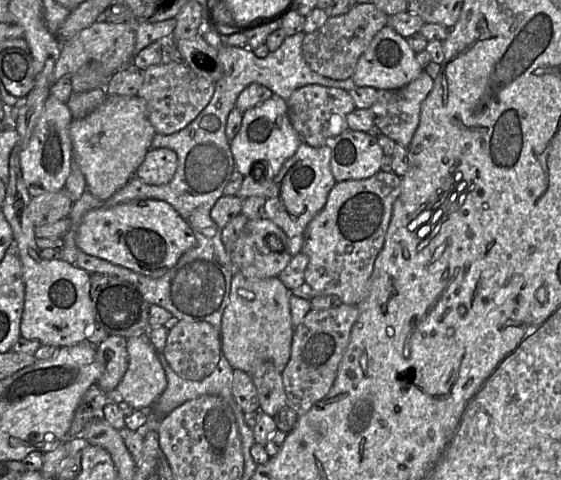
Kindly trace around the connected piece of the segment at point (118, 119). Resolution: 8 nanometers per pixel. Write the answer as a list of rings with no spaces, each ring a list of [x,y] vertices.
[[[137,95],[107,96],[90,114],[73,119],[69,127],[73,160],[84,174],[86,190],[100,200],[110,198],[136,176],[155,134],[145,102]]]

